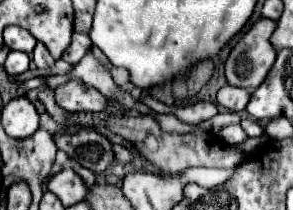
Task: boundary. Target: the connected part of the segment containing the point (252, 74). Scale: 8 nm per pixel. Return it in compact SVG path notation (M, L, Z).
M270 19L256 21L250 31L238 41L226 61L228 85L256 89L276 61L276 49L270 43L276 23Z

